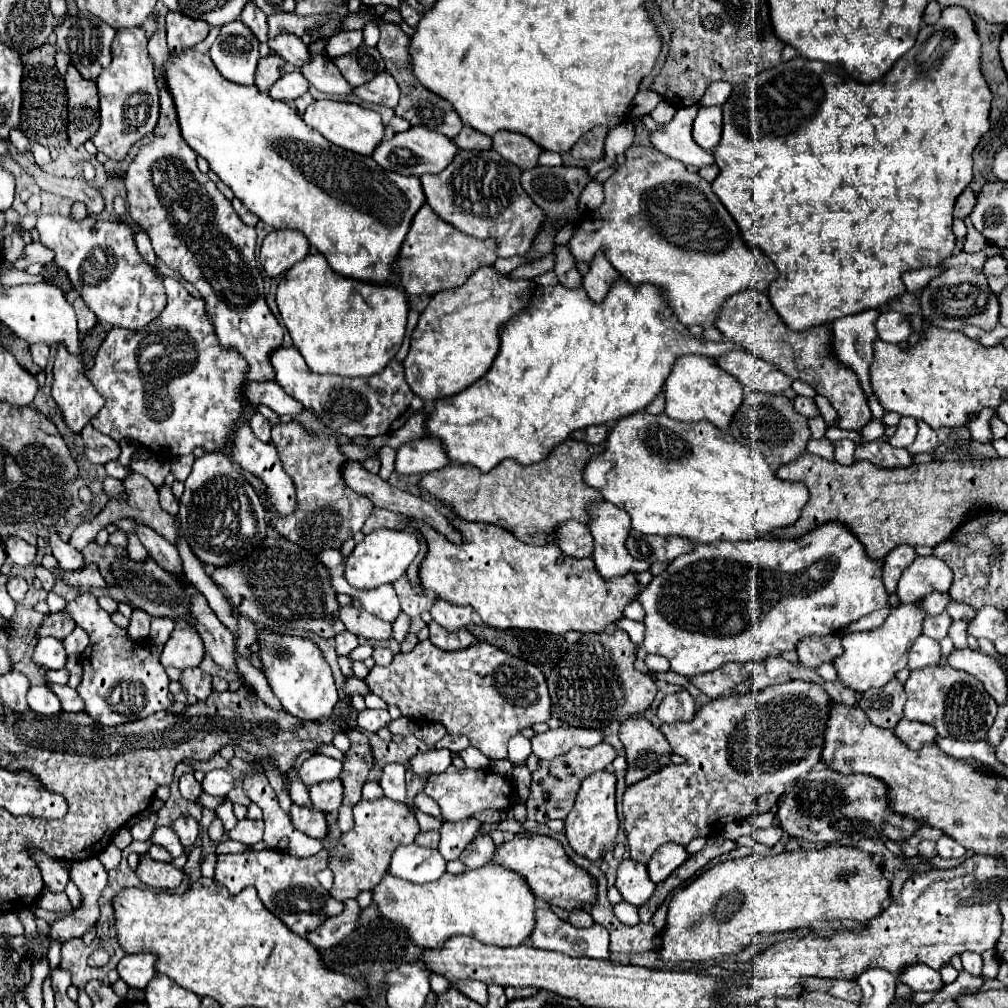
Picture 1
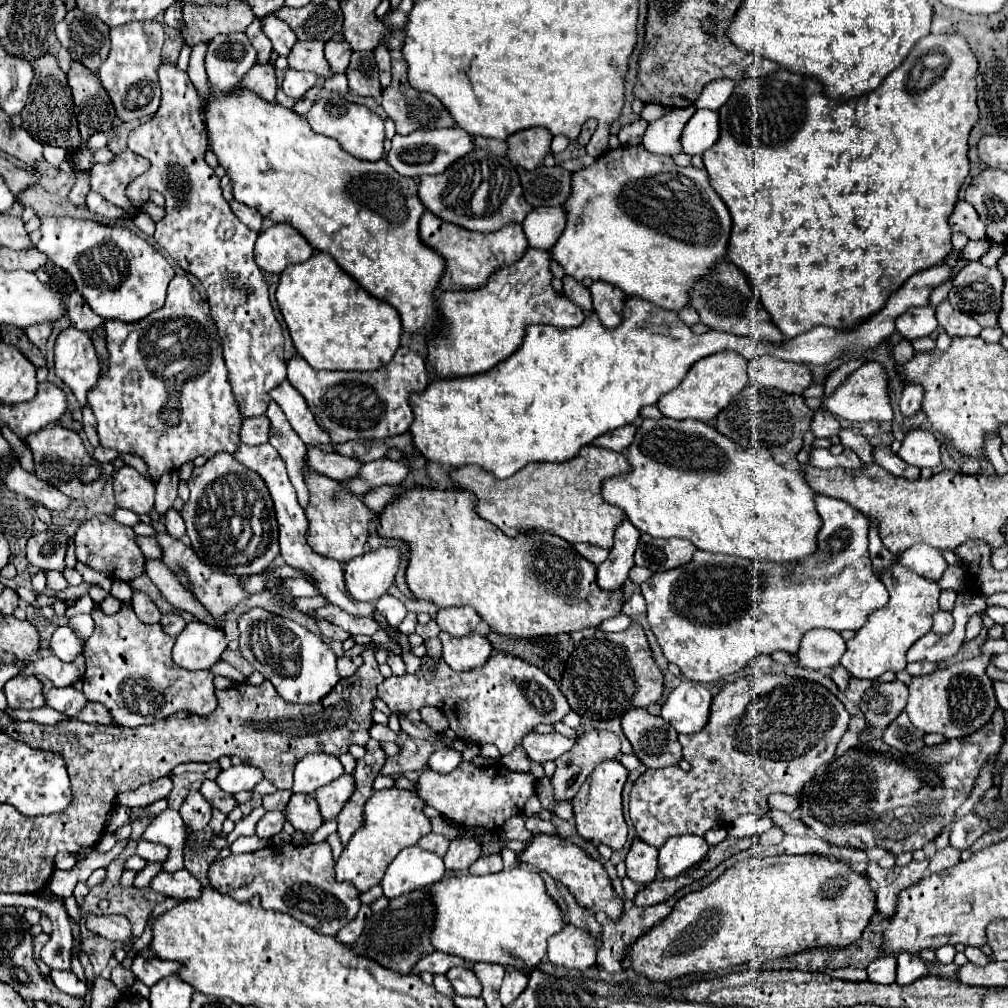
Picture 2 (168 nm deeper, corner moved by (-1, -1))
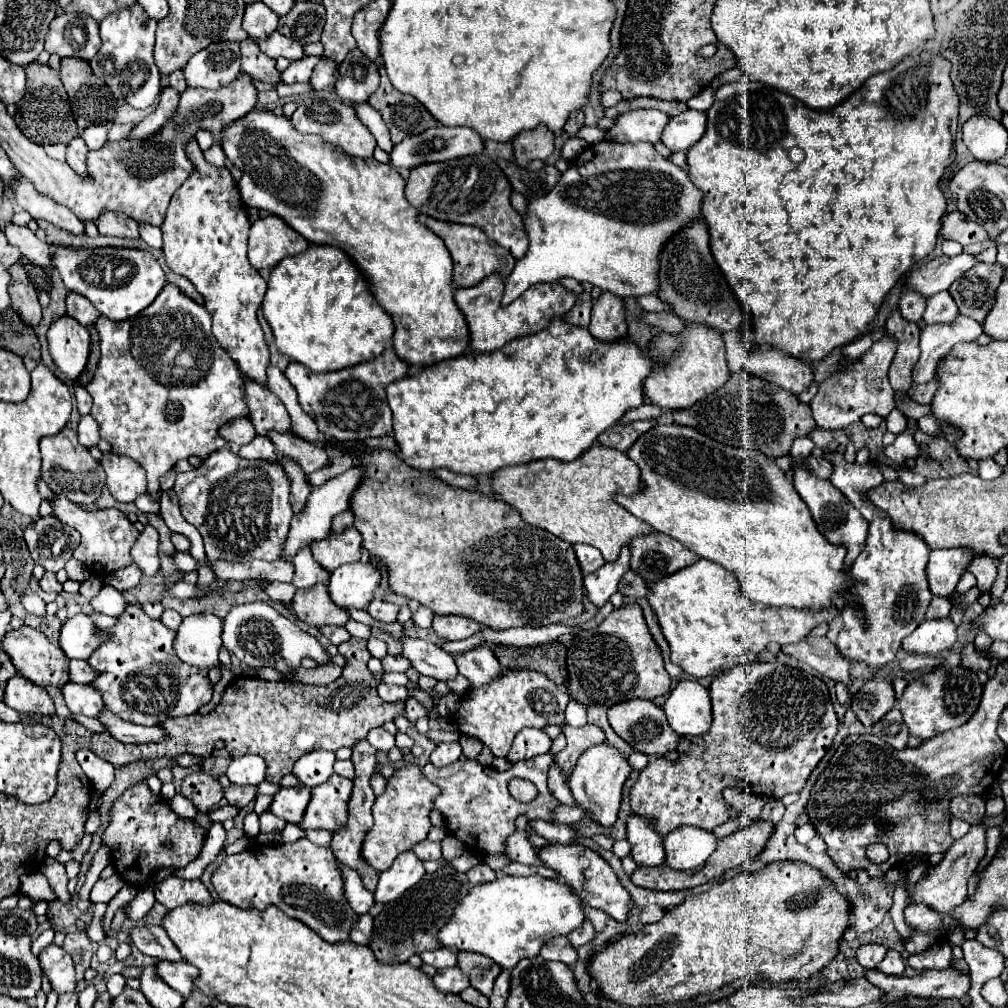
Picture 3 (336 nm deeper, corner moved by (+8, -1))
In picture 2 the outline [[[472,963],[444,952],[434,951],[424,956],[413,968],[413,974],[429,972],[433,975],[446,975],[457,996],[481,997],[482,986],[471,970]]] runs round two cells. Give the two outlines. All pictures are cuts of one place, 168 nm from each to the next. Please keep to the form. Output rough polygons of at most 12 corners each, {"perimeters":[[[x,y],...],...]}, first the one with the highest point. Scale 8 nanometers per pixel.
{"perimeters":[[[434,951],[414,965],[413,974],[445,975],[450,968],[472,967],[454,954]],[[471,967],[450,968],[457,996],[481,997],[482,986]]]}

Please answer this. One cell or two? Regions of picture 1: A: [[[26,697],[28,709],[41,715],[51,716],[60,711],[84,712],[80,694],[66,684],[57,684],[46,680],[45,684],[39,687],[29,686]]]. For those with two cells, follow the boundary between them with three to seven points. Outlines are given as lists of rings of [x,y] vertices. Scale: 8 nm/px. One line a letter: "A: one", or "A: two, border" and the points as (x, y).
A: two, border (44, 685), (59, 701), (61, 710)

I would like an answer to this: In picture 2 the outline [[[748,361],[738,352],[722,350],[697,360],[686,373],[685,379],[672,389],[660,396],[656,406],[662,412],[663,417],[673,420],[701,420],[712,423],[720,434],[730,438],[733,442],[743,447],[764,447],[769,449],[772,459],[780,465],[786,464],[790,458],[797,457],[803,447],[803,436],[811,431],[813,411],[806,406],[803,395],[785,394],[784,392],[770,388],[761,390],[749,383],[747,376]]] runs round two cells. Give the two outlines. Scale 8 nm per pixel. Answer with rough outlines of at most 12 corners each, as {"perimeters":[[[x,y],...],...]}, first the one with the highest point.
{"perimeters":[[[722,350],[660,396],[663,417],[713,417],[749,383],[748,361]],[[748,383],[713,417],[743,447],[797,457],[813,411],[803,395]]]}

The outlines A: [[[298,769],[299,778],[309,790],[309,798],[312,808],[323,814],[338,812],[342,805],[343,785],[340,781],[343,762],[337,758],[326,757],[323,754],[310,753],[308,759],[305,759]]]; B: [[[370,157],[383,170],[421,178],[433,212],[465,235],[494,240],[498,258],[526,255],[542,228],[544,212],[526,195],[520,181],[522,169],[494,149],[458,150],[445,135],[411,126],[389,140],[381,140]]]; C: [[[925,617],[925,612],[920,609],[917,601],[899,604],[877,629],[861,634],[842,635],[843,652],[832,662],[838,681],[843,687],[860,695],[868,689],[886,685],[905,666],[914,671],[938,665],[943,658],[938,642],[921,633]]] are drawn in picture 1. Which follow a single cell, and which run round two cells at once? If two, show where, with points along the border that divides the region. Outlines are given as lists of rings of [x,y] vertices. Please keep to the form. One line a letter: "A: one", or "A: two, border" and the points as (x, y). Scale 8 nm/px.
A: two, border (339, 778), (321, 780), (307, 787)
B: two, border (458, 150), (444, 169), (437, 173), (425, 173), (421, 177)
C: two, border (922, 634), (909, 647), (906, 666)

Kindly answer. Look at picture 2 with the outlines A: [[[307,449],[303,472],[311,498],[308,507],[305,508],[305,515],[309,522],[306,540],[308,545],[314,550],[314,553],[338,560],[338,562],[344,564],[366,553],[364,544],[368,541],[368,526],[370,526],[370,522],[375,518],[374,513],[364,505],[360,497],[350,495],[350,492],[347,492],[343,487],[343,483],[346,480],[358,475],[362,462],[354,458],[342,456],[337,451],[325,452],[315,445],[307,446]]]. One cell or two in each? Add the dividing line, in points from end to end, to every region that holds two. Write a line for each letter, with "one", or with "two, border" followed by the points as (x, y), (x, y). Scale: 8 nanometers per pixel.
A: two, border (305, 465), (318, 473), (342, 483)

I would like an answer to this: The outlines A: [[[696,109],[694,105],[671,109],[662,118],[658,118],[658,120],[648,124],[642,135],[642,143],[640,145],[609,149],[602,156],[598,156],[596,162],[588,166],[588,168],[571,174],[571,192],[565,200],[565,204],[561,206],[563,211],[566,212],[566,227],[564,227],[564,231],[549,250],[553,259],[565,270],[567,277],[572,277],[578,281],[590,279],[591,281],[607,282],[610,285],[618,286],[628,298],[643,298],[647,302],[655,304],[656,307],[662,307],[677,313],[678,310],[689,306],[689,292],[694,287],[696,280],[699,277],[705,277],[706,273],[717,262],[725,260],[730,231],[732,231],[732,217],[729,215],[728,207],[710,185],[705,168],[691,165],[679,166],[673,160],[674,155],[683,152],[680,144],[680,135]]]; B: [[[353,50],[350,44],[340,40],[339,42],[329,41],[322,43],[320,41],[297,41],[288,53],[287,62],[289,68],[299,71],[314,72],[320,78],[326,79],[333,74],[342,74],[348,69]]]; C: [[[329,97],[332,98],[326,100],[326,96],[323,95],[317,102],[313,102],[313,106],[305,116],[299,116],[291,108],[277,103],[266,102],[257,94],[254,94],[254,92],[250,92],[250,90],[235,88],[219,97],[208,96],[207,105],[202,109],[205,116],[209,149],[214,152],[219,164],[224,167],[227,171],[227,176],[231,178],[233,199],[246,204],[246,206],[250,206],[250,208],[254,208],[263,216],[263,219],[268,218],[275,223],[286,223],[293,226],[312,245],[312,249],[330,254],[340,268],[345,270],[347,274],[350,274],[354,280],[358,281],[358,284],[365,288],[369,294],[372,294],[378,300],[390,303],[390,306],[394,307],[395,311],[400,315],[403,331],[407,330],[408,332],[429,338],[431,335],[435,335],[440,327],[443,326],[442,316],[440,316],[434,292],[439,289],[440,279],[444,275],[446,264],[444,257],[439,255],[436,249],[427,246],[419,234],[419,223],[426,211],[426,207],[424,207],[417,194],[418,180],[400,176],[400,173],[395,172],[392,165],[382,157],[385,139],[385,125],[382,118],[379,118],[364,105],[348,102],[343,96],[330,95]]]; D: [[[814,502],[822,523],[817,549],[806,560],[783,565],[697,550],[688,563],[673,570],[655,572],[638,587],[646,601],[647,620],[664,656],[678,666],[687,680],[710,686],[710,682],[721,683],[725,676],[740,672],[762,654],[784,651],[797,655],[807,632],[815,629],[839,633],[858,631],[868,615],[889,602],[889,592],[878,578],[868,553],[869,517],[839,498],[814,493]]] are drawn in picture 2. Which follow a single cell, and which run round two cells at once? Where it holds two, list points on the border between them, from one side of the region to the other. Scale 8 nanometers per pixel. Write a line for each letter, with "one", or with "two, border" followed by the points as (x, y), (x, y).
A: two, border (642, 143), (643, 147), (653, 153), (667, 154), (672, 157)
B: two, border (325, 43), (324, 57), (329, 69), (333, 73)
C: two, border (305, 116), (305, 120), (314, 131), (333, 137), (355, 157), (367, 160), (382, 158)
D: one

